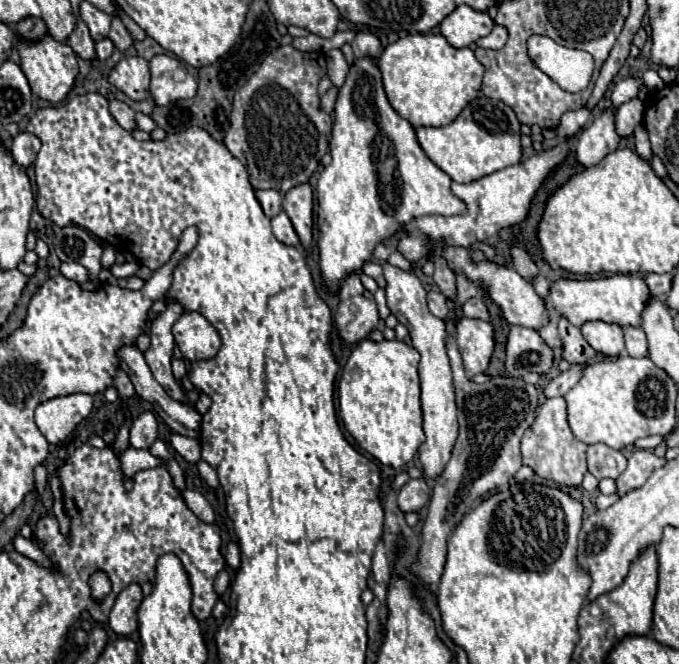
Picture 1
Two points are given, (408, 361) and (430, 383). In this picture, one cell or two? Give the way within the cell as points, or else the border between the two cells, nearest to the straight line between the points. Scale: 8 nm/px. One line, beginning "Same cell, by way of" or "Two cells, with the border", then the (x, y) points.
Two cells, with the border (408, 340), (410, 345), (413, 345), (413, 348), (421, 355), (421, 361), (419, 362), (420, 399), (423, 415), (422, 429), (425, 433), (425, 438)

